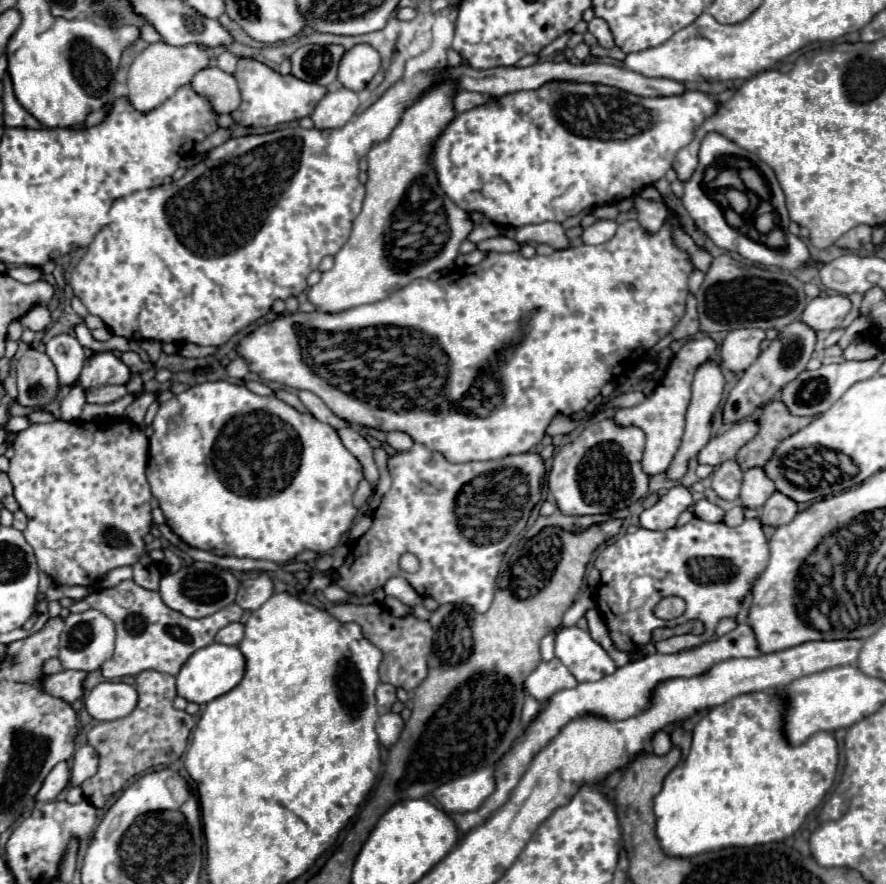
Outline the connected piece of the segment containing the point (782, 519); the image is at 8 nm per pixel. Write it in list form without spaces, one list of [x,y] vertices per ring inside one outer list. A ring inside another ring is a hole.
[[[774,492],[772,498],[762,506],[762,512],[760,512],[760,524],[764,526],[782,526],[782,524],[788,524],[796,518],[798,514],[798,504],[792,502],[788,496],[780,494],[780,492]]]

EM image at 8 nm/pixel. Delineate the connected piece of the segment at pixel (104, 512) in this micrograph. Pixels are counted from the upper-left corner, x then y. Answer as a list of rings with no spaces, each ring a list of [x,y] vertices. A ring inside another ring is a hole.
[[[104,418],[104,420],[94,420],[94,422],[56,420],[50,424],[32,424],[26,430],[18,432],[18,436],[14,440],[14,456],[10,458],[8,476],[12,480],[14,496],[20,504],[20,510],[28,516],[28,528],[24,530],[24,538],[34,548],[40,570],[46,572],[48,576],[52,576],[52,580],[56,584],[94,586],[96,582],[100,582],[100,578],[106,576],[106,572],[120,568],[120,566],[132,566],[136,562],[136,558],[140,558],[140,554],[144,552],[144,536],[152,528],[152,508],[150,508],[152,494],[150,494],[150,486],[146,480],[146,464],[148,464],[148,438],[136,424],[130,424],[124,418]]]

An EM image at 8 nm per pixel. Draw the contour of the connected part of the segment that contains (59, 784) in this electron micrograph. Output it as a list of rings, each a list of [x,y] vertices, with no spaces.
[[[58,762],[52,768],[52,772],[46,776],[46,780],[44,780],[44,784],[42,784],[42,788],[40,788],[36,798],[42,803],[48,802],[48,800],[55,800],[60,792],[66,788],[69,780],[70,768],[68,768],[68,764],[66,762]]]

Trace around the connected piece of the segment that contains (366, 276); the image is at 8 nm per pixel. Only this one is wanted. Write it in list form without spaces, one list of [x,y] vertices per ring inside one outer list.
[[[452,86],[448,90],[430,90],[410,106],[400,124],[392,130],[388,140],[378,142],[368,152],[368,182],[366,186],[366,198],[362,204],[362,212],[354,220],[352,234],[348,242],[340,248],[340,252],[334,256],[332,270],[322,272],[322,280],[306,290],[306,298],[310,304],[316,306],[320,312],[344,312],[348,308],[370,304],[384,300],[388,294],[408,286],[416,278],[428,278],[432,272],[440,272],[446,268],[456,266],[456,256],[460,244],[468,238],[468,234],[474,228],[474,222],[470,220],[470,214],[466,210],[460,210],[438,186],[436,174],[428,162],[428,154],[440,136],[440,130],[448,126],[448,122],[454,118],[452,110]]]

